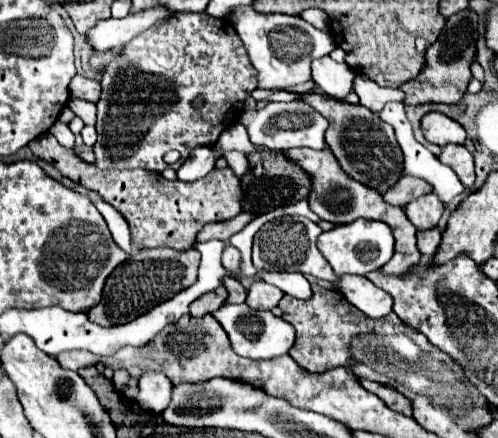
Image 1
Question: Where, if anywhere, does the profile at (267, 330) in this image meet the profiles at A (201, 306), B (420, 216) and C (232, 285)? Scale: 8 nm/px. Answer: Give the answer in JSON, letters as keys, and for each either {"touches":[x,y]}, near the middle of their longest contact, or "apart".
{"A":{"touches":[218,308]},"B":"apart","C":{"touches":[234,303]}}

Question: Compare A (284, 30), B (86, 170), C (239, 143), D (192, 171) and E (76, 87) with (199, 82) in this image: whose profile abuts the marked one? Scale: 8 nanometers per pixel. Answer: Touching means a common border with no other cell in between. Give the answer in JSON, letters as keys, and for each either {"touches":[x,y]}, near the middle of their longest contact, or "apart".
{"A":{"touches":[245,50]},"B":{"touches":[126,169]},"C":{"touches":[223,130]},"D":{"touches":[191,153]},"E":{"touches":[101,91]}}

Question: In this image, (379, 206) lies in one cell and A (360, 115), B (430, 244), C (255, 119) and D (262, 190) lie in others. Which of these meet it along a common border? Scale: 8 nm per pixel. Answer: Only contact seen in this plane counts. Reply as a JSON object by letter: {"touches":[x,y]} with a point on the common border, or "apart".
{"A":{"touches":[350,176]},"B":{"touches":[417,246]},"C":{"touches":[306,147]},"D":{"touches":[303,169]}}

